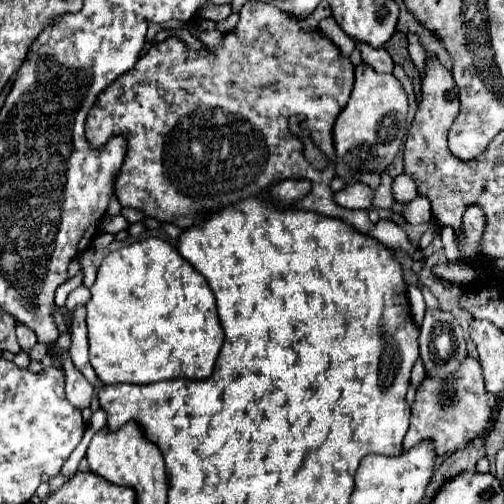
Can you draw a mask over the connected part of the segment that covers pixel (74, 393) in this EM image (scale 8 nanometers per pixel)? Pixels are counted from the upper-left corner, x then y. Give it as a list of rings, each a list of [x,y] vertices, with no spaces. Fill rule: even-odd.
[[[68,355],[62,357],[62,369],[66,373],[66,397],[68,397],[68,401],[72,405],[76,405],[78,409],[90,407],[94,387],[86,381],[86,377],[82,377],[82,373],[78,373],[78,369],[74,367],[74,363],[70,361]]]

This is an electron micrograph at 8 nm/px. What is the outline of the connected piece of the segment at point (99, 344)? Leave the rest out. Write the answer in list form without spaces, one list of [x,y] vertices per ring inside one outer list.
[[[150,237],[150,239],[140,241],[140,243],[134,243],[134,245],[116,249],[116,251],[110,251],[104,257],[104,261],[102,261],[102,265],[98,269],[96,283],[90,287],[90,291],[92,291],[92,297],[86,303],[86,309],[88,309],[86,323],[88,323],[88,339],[90,339],[90,363],[92,363],[96,375],[98,375],[98,379],[102,383],[136,383],[136,385],[146,385],[146,383],[156,383],[156,381],[164,381],[164,379],[178,379],[178,377],[206,379],[206,377],[212,375],[216,357],[218,357],[220,347],[224,343],[224,331],[220,327],[218,313],[216,313],[216,299],[214,299],[214,293],[210,291],[206,279],[168,241]]]

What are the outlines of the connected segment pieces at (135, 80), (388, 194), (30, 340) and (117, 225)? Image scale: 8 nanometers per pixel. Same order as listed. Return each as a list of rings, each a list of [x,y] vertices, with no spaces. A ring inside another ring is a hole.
[[[248,1],[242,9],[240,9],[240,21],[238,25],[228,31],[222,41],[214,47],[214,49],[200,49],[200,51],[194,51],[190,49],[182,39],[178,37],[168,37],[164,39],[162,43],[150,47],[150,51],[138,59],[138,63],[134,65],[132,71],[128,71],[126,75],[122,75],[118,81],[114,81],[100,97],[98,101],[94,103],[94,107],[90,109],[88,113],[88,119],[86,119],[86,139],[88,139],[88,145],[92,145],[94,149],[100,149],[102,145],[108,143],[110,137],[114,135],[122,135],[126,141],[128,141],[128,149],[126,149],[126,161],[122,165],[122,171],[116,179],[116,197],[120,201],[122,207],[134,207],[134,209],[140,209],[144,211],[146,215],[150,217],[156,217],[158,221],[168,221],[168,223],[174,223],[178,225],[180,229],[188,229],[192,227],[198,217],[204,217],[206,213],[212,213],[214,209],[224,209],[228,205],[234,205],[242,199],[248,199],[248,197],[262,197],[262,199],[268,199],[270,197],[270,189],[266,187],[274,187],[278,185],[280,181],[284,179],[300,179],[300,181],[310,181],[312,183],[312,189],[294,205],[294,209],[306,209],[306,211],[314,211],[314,213],[320,213],[320,215],[326,215],[326,217],[338,217],[350,225],[354,225],[358,231],[378,239],[382,245],[386,245],[388,249],[400,249],[400,251],[406,251],[414,261],[426,261],[424,253],[416,247],[410,247],[410,241],[404,233],[402,227],[398,227],[394,221],[378,221],[376,225],[370,223],[368,219],[368,211],[350,211],[350,209],[342,209],[334,203],[332,199],[332,191],[330,191],[330,181],[334,177],[334,165],[336,165],[336,155],[334,155],[334,143],[332,143],[332,127],[334,127],[334,121],[338,117],[338,113],[342,111],[342,107],[348,103],[348,97],[352,93],[352,85],[354,85],[354,67],[350,63],[348,57],[342,57],[338,47],[324,35],[320,33],[318,29],[312,29],[312,31],[306,31],[302,29],[302,19],[304,17],[294,17],[294,15],[288,15],[286,11],[280,11],[278,7],[270,5],[270,3],[262,3],[262,1]],[[294,115],[306,115],[308,119],[308,131],[310,131],[310,139],[314,141],[314,145],[326,155],[326,167],[324,169],[316,169],[304,155],[304,143],[290,131],[290,117]]]
[[[382,173],[382,183],[372,195],[372,205],[378,209],[390,209],[394,203],[396,201],[392,197],[392,177],[388,173]]]
[[[16,323],[16,335],[18,335],[18,341],[20,341],[20,345],[22,345],[22,351],[30,351],[34,345],[36,345],[36,333],[30,329],[30,327],[26,327],[26,325],[22,325],[22,323]]]
[[[116,215],[116,217],[112,217],[106,225],[104,225],[104,229],[106,229],[106,233],[118,233],[118,231],[124,231],[124,229],[128,229],[130,227],[130,223],[122,217],[122,215]]]

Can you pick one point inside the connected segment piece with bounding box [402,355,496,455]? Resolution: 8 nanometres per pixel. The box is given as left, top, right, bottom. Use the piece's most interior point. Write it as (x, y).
(450, 414)

